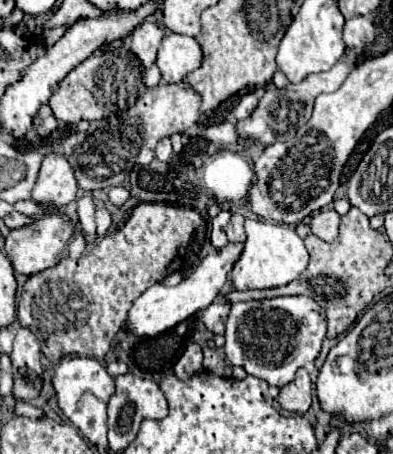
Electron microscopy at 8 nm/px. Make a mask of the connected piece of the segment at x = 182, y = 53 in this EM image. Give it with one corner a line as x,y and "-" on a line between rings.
168,32
161,41
156,63
166,83
178,83
202,65
202,49
194,37

